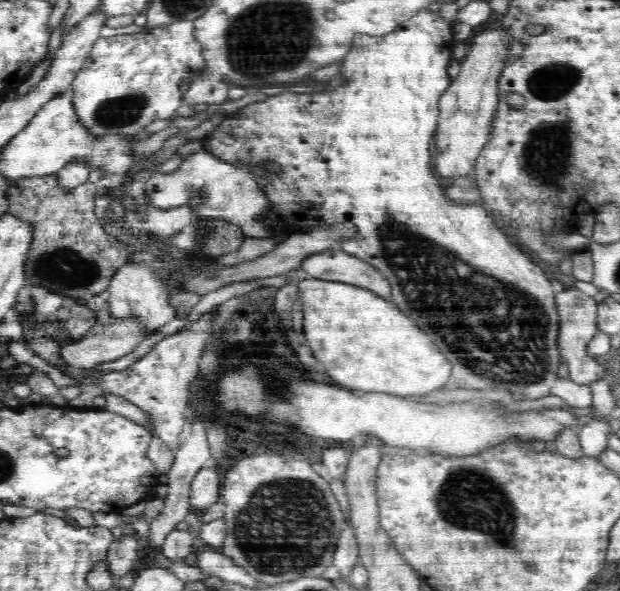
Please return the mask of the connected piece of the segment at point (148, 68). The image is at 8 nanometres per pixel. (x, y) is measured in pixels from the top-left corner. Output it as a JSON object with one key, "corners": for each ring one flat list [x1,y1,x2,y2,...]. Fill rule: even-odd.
{"corners":[[177,20,166,26,147,28,133,34,100,36,94,41,92,50,81,69,71,82,69,92,77,118,84,123,92,135,127,135,153,123,155,119,176,116,177,108,183,103,179,85,185,79,194,80,209,69,202,56,202,47,194,36,194,22]]}

